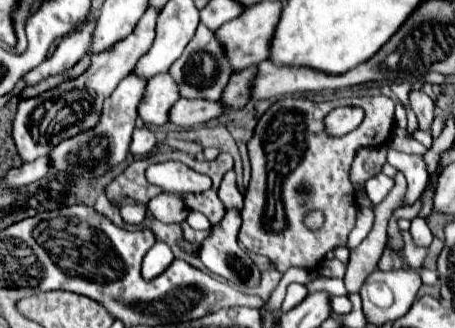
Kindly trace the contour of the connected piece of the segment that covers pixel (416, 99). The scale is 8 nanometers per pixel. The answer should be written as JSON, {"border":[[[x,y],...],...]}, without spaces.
{"border":[[[419,90],[419,92],[409,94],[409,104],[411,104],[413,112],[419,118],[419,128],[429,132],[431,122],[433,122],[433,100],[425,92]]]}

